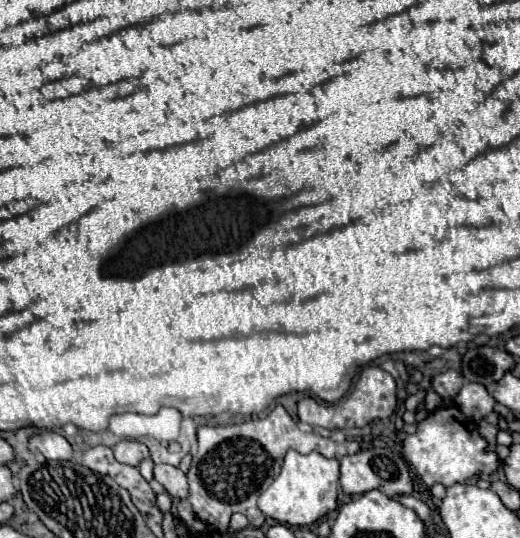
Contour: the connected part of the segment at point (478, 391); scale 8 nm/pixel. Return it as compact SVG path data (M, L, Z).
M466 383L460 393L456 395L456 405L460 407L460 411L472 419L472 421L480 421L484 419L488 413L492 413L494 409L494 399L488 395L486 387L480 383Z

